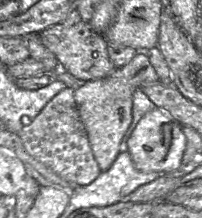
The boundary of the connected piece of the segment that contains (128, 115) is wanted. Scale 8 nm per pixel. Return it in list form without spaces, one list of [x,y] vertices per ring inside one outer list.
[[[138,52],[127,65],[110,76],[85,82],[74,89],[74,99],[88,140],[101,172],[107,171],[119,154],[121,140],[132,122],[133,94],[142,86],[158,81],[158,75],[145,52]]]

